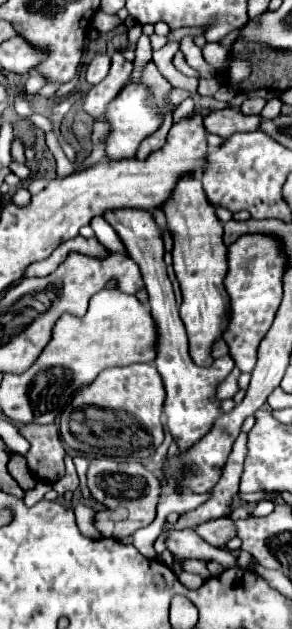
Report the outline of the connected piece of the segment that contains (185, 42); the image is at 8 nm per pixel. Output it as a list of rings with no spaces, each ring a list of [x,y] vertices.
[[[190,36],[181,40],[179,49],[184,53],[186,62],[199,72],[200,78],[213,76],[212,67],[204,60],[201,49]]]

